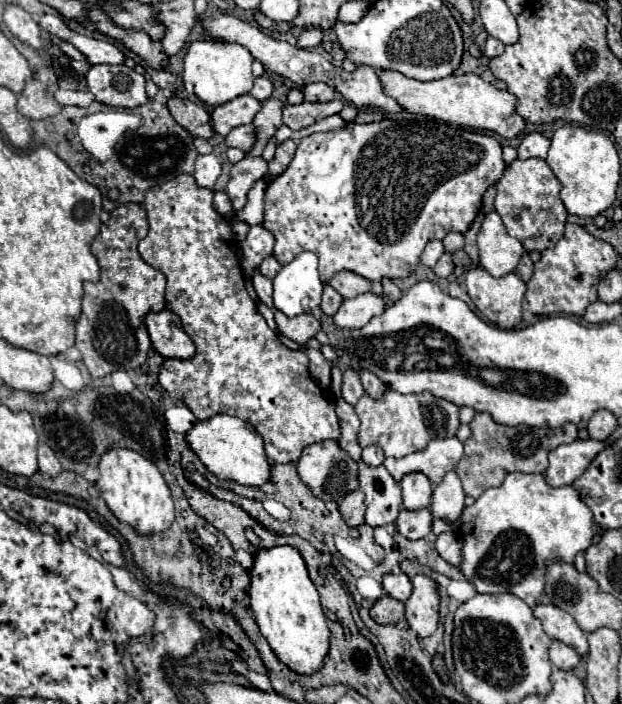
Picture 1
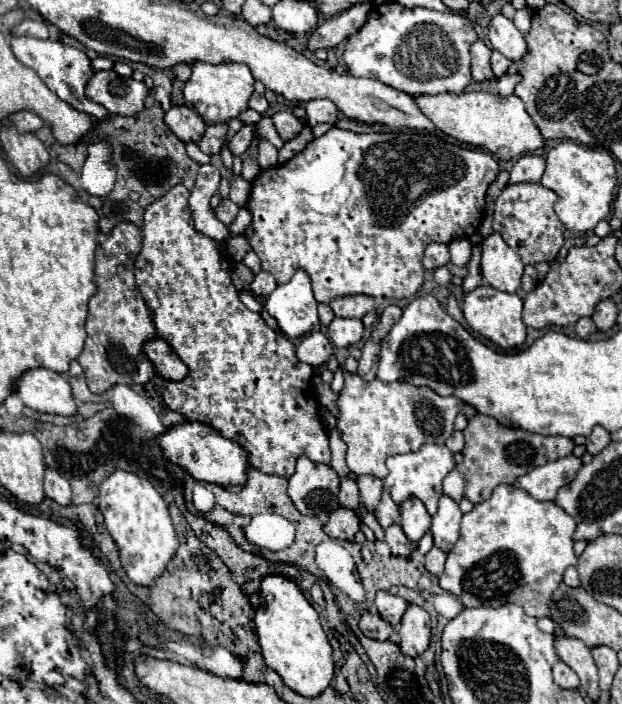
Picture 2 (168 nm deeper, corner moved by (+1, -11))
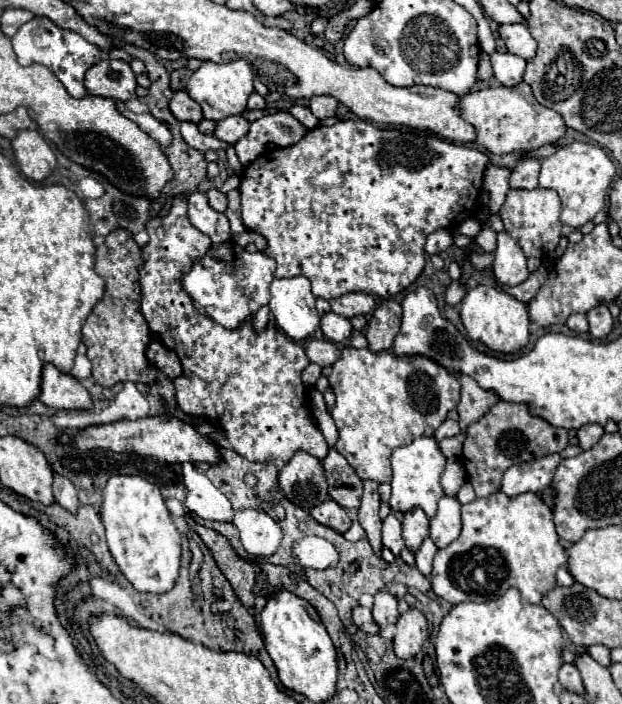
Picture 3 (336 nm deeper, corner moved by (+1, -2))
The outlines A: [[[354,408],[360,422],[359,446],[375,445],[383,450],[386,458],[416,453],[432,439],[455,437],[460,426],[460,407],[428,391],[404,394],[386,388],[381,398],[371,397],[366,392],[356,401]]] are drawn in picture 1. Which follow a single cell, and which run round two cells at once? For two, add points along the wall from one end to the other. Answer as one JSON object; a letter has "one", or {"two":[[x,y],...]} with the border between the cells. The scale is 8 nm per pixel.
{"A":"one"}

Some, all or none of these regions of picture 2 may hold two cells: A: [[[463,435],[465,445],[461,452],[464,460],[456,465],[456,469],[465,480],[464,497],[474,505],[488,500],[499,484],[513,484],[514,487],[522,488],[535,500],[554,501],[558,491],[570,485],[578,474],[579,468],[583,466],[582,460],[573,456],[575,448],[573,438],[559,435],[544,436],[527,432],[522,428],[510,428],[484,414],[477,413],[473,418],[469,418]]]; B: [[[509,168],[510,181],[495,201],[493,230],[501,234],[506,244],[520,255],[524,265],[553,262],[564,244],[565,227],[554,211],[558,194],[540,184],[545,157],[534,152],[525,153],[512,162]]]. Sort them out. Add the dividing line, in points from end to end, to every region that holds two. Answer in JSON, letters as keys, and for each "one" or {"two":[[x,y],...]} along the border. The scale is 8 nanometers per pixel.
{"A":{"two":[[572,455],[566,455],[538,465],[519,476],[513,482],[514,484]]},"B":{"two":[[539,182],[522,181],[509,183]]}}

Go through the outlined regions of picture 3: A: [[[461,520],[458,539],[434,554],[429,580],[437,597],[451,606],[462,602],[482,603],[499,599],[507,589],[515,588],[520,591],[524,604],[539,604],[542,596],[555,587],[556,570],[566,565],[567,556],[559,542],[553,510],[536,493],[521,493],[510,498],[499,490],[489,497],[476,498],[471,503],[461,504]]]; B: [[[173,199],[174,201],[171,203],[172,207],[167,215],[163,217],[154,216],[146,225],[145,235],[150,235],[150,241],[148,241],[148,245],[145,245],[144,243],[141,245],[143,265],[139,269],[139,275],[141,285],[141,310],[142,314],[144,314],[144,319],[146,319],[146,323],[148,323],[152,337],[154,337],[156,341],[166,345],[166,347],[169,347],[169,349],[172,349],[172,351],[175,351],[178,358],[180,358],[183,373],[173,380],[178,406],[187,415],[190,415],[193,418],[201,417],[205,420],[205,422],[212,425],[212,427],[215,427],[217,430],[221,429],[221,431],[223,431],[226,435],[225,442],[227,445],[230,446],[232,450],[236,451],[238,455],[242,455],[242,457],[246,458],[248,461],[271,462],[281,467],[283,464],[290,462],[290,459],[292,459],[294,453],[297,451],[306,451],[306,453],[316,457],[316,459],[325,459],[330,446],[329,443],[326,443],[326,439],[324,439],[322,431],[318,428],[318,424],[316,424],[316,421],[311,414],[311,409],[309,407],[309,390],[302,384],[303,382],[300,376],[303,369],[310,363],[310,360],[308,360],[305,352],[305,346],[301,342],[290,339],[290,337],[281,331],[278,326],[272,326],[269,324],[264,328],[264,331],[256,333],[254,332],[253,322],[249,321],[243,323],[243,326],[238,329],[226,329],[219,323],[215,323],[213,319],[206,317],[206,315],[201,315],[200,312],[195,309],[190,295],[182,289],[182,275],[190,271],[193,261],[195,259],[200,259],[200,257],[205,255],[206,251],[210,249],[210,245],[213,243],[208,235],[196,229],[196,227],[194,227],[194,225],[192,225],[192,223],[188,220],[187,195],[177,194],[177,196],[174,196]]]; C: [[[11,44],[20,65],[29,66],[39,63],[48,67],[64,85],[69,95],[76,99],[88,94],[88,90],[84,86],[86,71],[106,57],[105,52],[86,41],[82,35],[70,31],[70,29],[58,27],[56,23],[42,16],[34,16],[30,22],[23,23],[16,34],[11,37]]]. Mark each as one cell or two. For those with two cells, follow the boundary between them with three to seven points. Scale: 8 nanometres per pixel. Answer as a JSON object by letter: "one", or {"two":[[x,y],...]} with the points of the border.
{"A":"one","B":"one","C":"one"}

